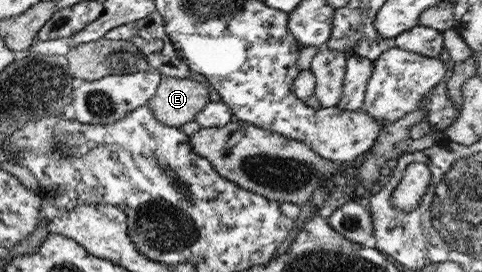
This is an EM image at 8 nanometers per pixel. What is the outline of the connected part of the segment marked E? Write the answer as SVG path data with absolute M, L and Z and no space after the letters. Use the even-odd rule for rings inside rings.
M162 76L155 95L148 101L153 116L169 127L180 128L192 122L211 102L205 85L191 78Z

